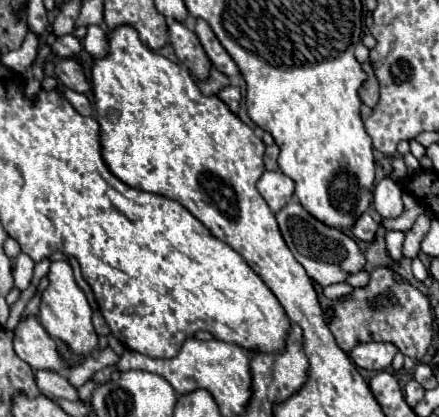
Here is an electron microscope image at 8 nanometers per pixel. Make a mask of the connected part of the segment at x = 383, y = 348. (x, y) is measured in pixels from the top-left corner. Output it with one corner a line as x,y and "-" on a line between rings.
358,343
352,351
350,351
350,357
352,361
366,369
366,371
384,371
392,365
392,359
394,355
398,353
398,347
392,345
392,343

